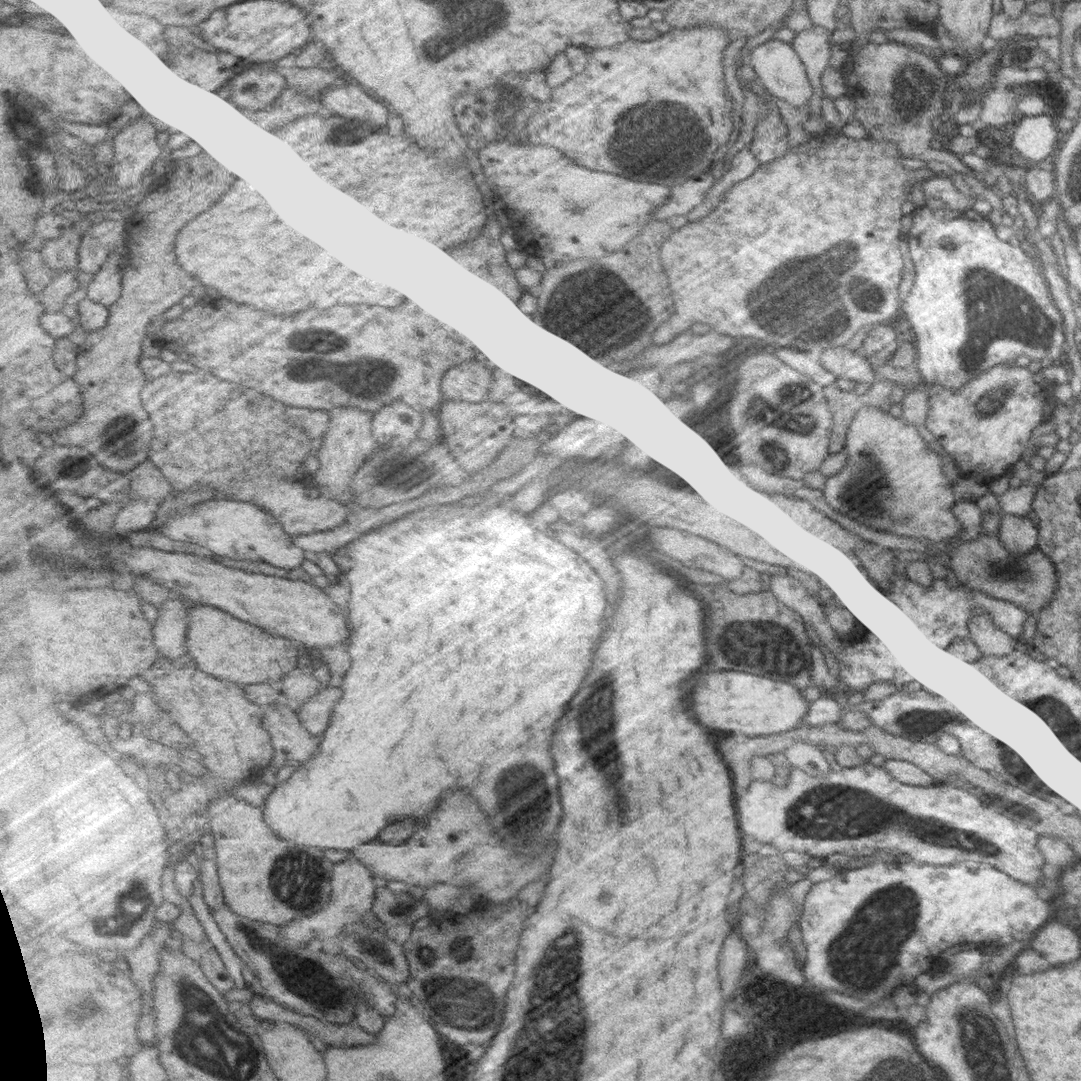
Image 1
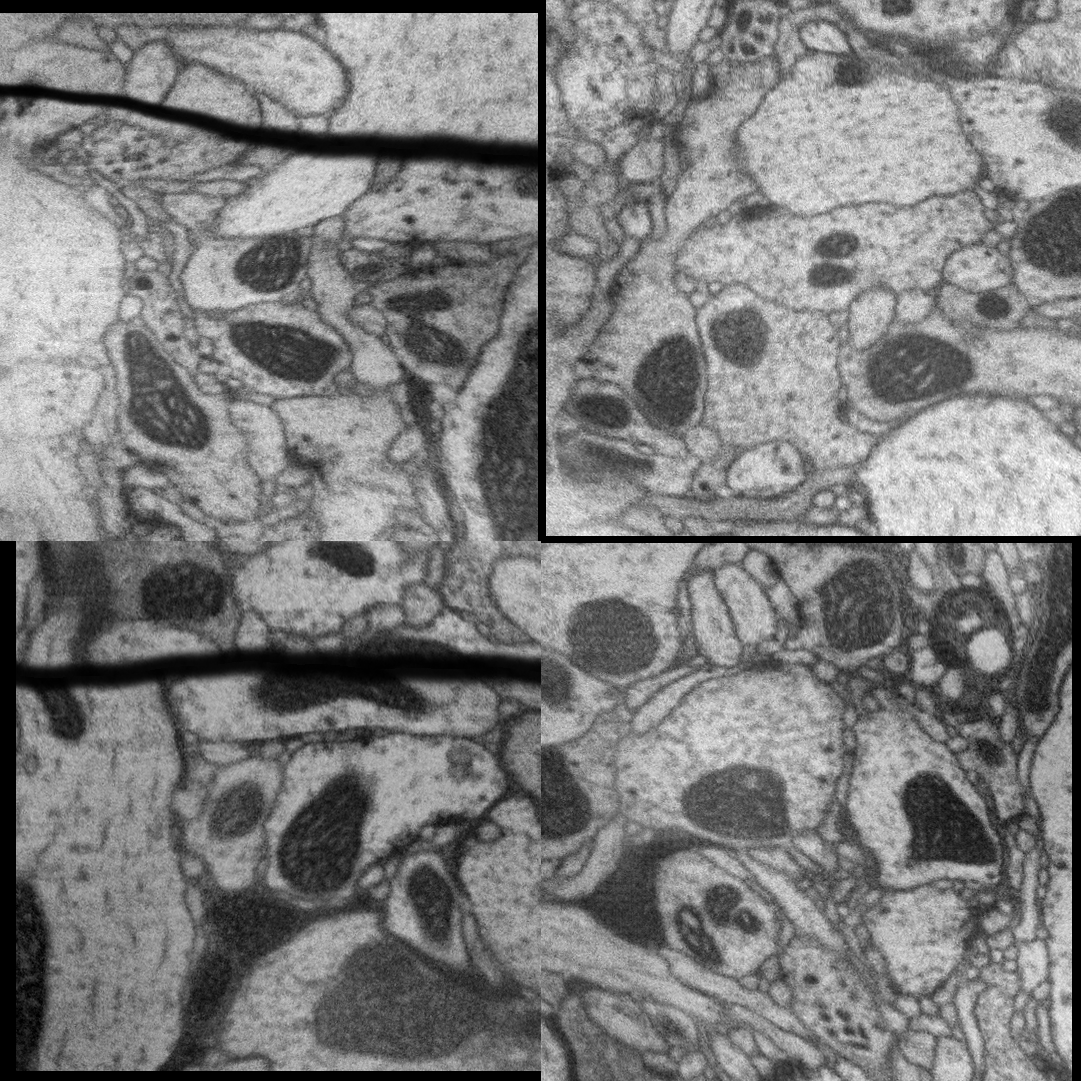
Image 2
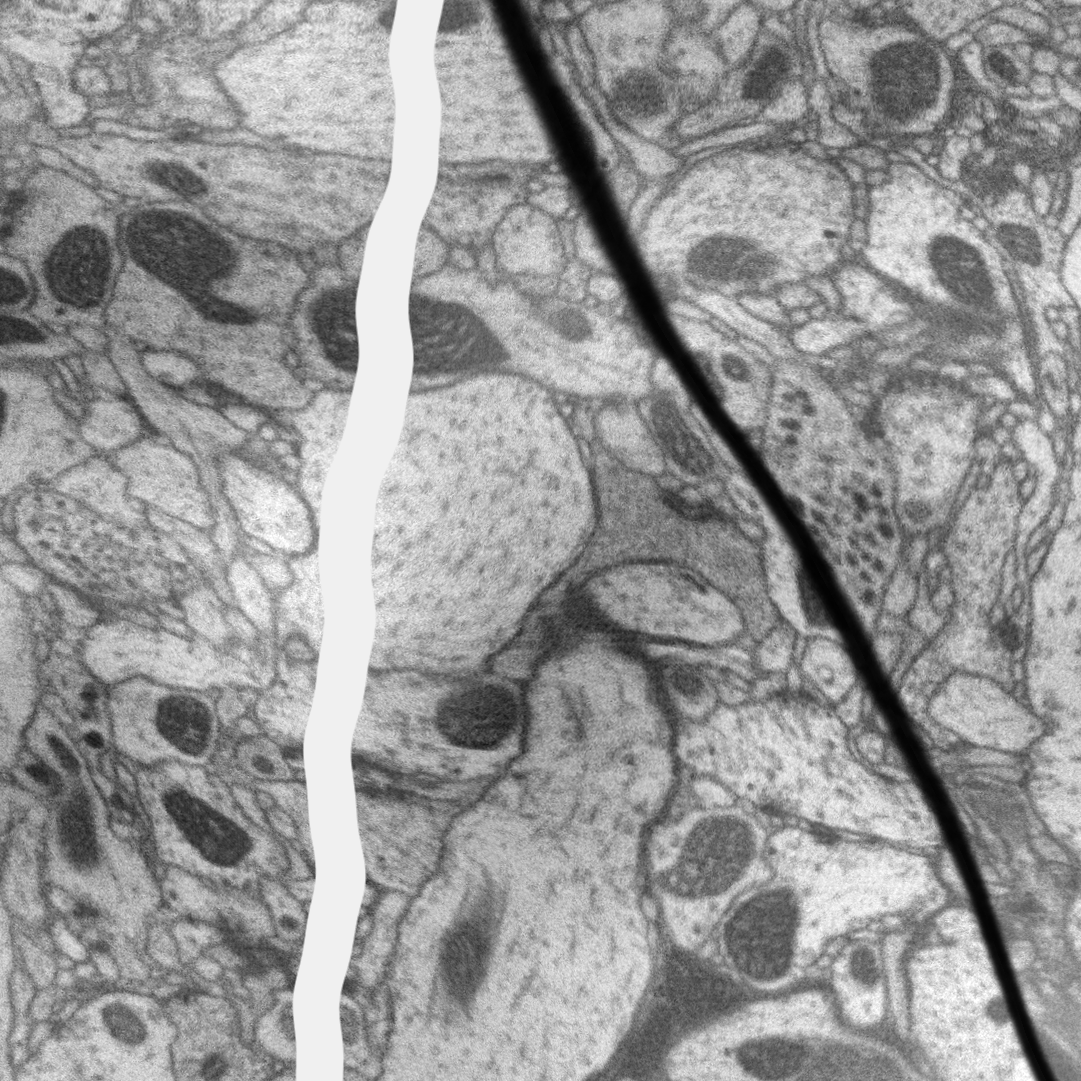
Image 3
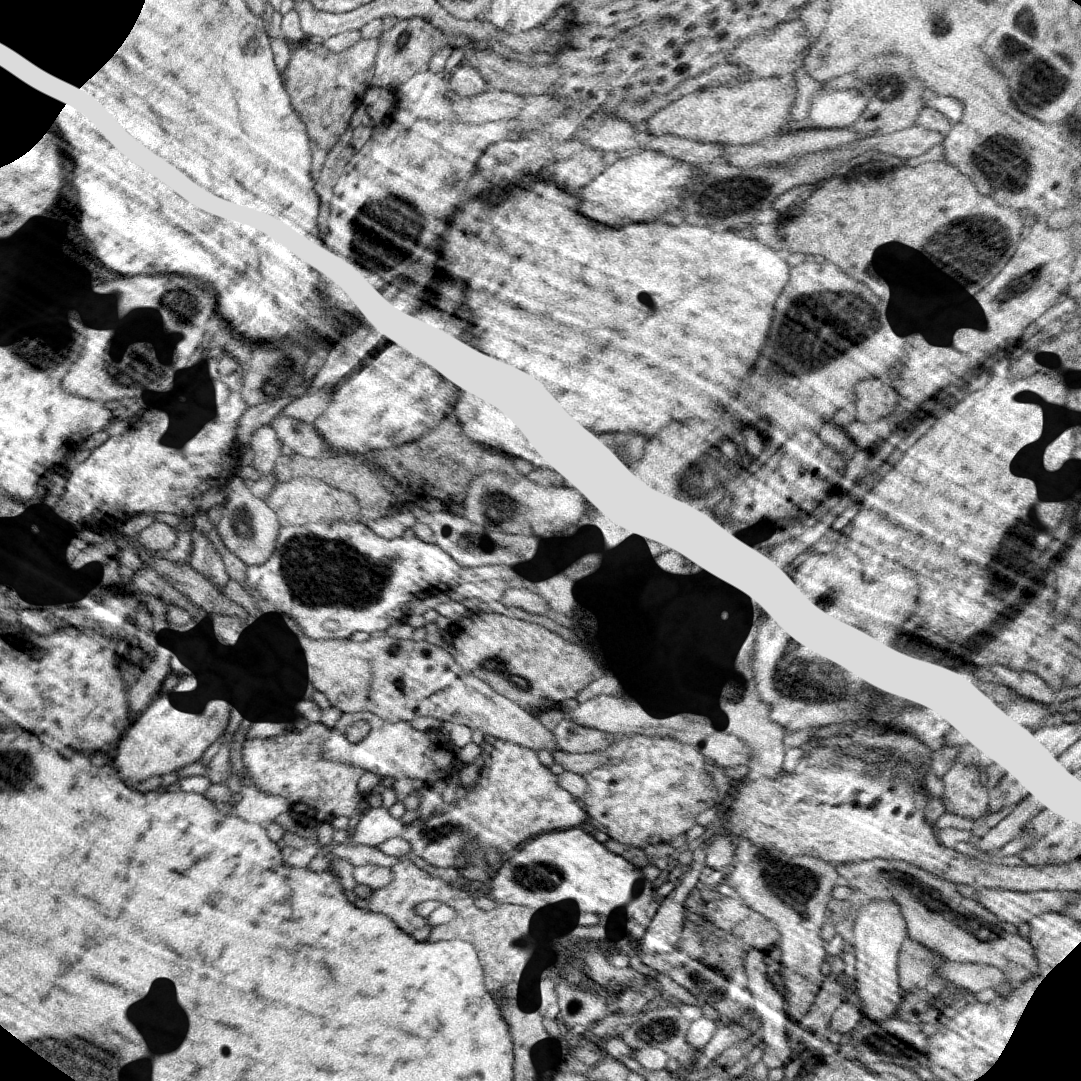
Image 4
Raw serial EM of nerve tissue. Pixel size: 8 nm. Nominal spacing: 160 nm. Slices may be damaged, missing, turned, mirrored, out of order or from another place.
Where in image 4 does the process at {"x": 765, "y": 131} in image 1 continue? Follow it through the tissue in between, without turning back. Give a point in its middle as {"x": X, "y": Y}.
{"x": 938, "y": 917}

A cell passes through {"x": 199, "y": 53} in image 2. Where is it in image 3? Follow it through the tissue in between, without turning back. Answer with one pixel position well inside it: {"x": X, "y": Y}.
{"x": 271, "y": 513}

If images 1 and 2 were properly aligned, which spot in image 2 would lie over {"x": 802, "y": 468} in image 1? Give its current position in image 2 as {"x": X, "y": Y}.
{"x": 735, "y": 965}

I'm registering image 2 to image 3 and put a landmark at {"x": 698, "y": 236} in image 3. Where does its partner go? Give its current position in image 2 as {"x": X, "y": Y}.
{"x": 700, "y": 773}

